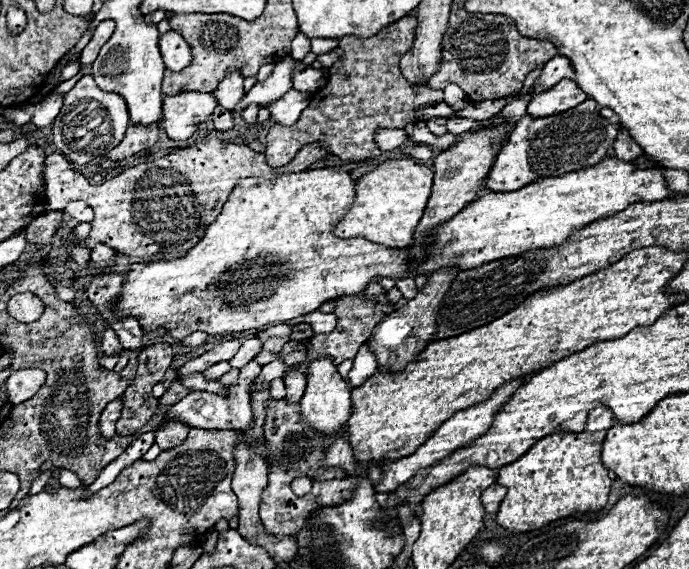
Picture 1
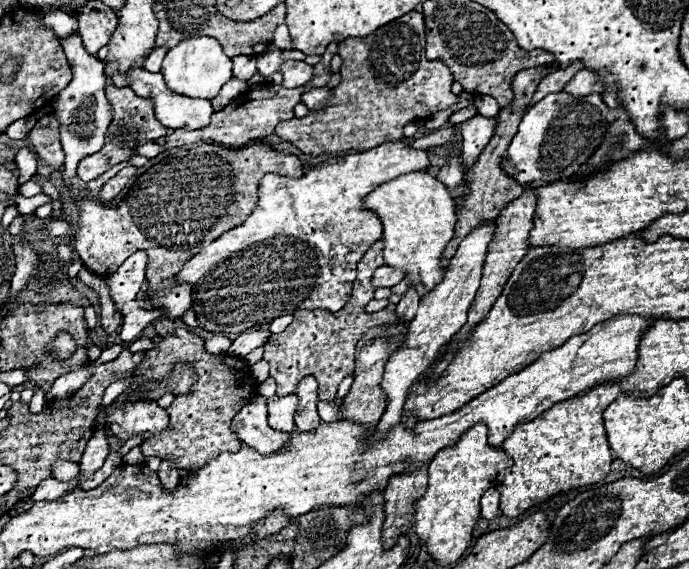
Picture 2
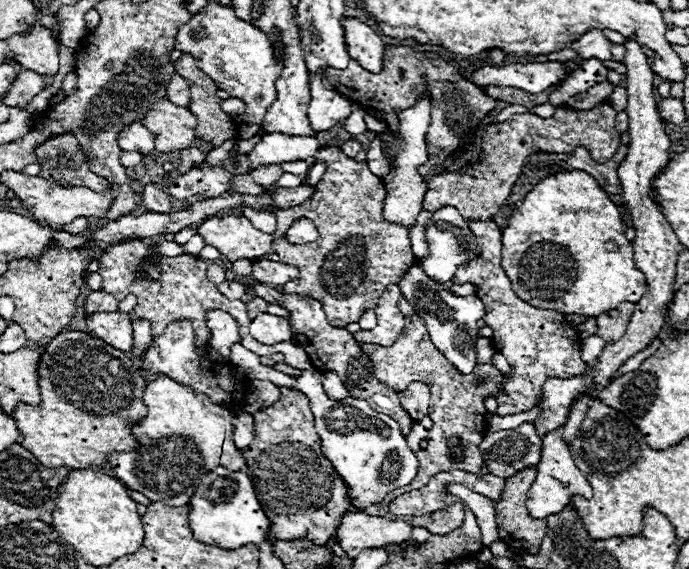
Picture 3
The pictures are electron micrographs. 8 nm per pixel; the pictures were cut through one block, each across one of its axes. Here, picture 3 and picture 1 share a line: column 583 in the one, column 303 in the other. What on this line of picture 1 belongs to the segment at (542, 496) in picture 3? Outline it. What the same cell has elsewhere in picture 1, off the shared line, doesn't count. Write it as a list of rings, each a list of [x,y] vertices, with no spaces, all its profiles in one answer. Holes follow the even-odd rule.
[[[298,476],[298,478],[294,478],[294,482],[292,482],[292,490],[294,490],[294,494],[300,497],[308,494],[311,488],[312,481],[308,476]]]

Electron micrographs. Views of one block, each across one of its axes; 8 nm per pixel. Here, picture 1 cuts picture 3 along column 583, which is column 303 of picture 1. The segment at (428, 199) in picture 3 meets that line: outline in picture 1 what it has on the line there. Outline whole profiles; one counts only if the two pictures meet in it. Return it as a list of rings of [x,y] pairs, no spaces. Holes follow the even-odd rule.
[[[404,16],[370,38],[342,38],[340,48],[344,54],[332,68],[328,68],[326,86],[314,94],[298,122],[294,126],[274,124],[268,130],[264,150],[266,162],[274,168],[286,166],[302,146],[312,142],[322,142],[332,156],[342,160],[362,162],[376,158],[382,152],[374,142],[380,128],[404,128],[406,124],[416,124],[416,110],[420,106],[444,102],[442,90],[432,90],[428,84],[410,84],[398,68],[400,58],[414,46],[416,26],[418,20],[414,16]]]

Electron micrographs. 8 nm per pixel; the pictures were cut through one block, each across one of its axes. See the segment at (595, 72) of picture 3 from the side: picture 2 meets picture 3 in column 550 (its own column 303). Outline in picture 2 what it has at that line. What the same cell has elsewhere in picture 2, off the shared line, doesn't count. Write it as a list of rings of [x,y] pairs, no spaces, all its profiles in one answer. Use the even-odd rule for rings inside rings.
[[[310,88],[302,94],[302,104],[306,104],[310,110],[320,110],[326,106],[328,100],[328,88]]]

